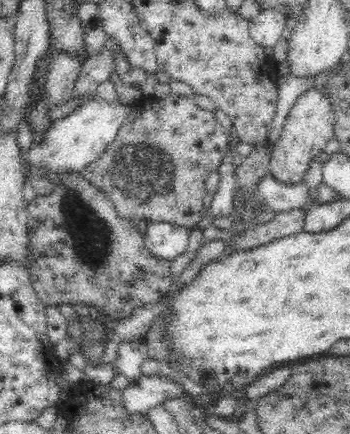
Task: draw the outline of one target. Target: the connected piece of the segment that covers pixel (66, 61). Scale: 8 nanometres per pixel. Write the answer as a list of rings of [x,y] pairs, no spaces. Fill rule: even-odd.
[[[55,53],[44,82],[44,92],[53,105],[69,102],[85,58],[77,53]]]

